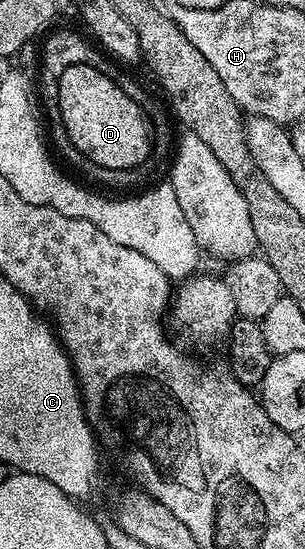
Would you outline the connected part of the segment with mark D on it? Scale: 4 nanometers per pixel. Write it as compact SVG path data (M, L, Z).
M88 65L70 66L59 79L59 107L62 128L68 139L92 163L102 168L136 169L148 161L152 144L152 121L148 114L121 89L109 72L102 73Z

